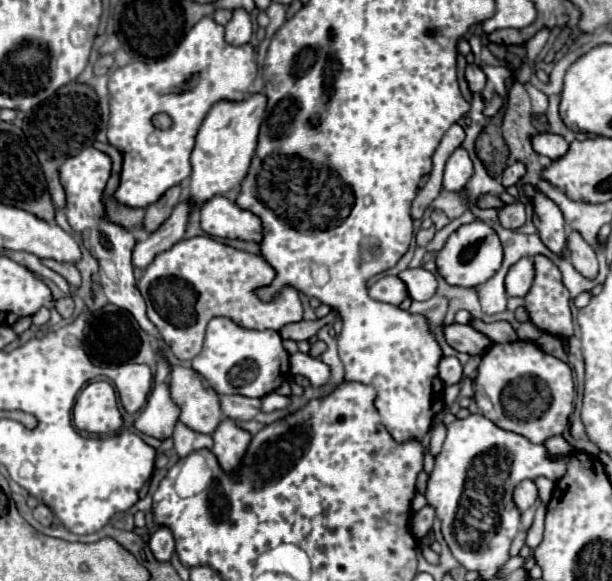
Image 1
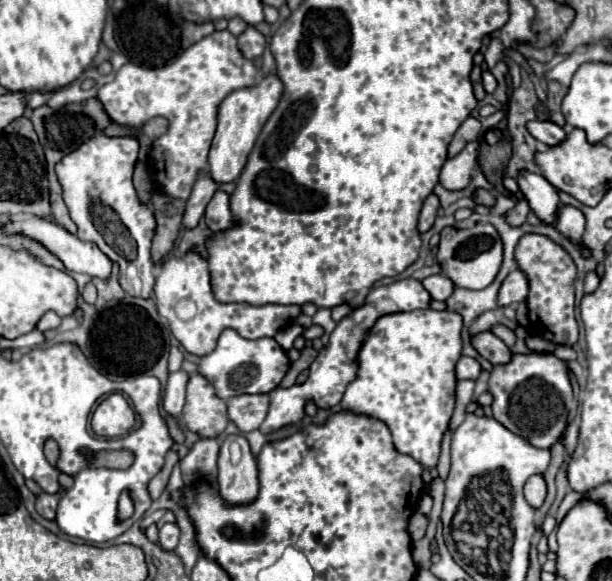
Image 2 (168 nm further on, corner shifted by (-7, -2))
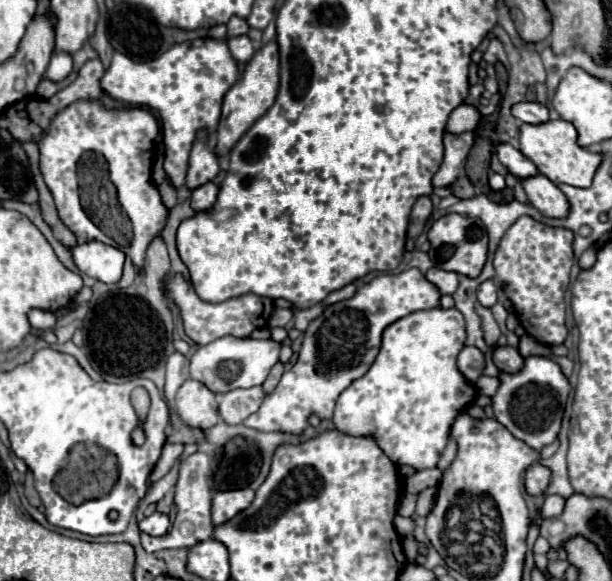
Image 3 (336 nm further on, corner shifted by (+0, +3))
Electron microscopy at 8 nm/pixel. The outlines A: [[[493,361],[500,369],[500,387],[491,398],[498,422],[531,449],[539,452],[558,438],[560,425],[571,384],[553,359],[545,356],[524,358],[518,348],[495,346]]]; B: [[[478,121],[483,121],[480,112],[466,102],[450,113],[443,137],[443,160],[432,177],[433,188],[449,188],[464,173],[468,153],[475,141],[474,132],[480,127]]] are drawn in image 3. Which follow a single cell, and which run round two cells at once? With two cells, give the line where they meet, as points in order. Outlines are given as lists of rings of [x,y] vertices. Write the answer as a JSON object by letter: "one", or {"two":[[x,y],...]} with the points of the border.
{"A":{"two":[[525,358],[519,370],[515,372],[501,372]]},"B":{"two":[[445,132],[460,133],[471,131],[473,133]]}}

